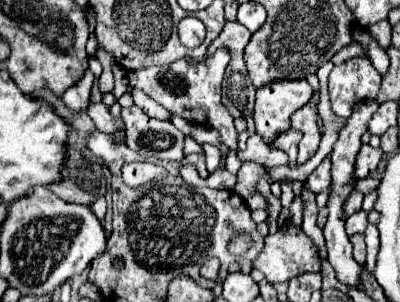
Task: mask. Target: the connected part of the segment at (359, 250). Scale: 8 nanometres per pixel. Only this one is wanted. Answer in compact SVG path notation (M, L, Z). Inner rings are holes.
M356 233L352 237L352 247L354 247L354 259L362 265L366 259L366 243L364 243L364 233Z

